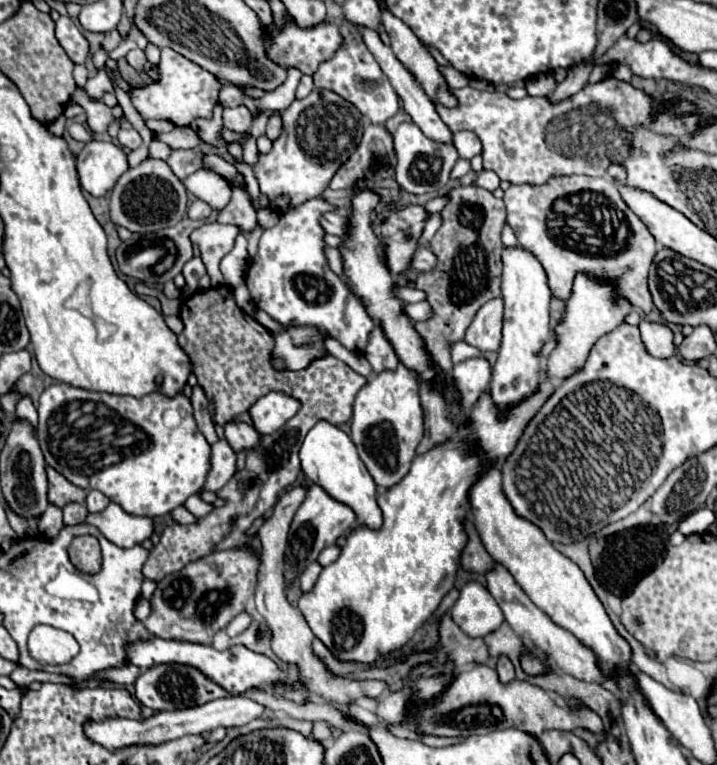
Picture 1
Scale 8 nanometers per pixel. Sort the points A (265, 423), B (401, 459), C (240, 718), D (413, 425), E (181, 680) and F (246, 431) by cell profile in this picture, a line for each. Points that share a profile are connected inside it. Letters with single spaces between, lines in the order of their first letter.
A
B D
C
E
F

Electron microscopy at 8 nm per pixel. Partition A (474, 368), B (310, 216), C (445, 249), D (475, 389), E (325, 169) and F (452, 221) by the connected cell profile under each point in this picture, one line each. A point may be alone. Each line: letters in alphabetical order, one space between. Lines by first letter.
A D
B
C F
E

